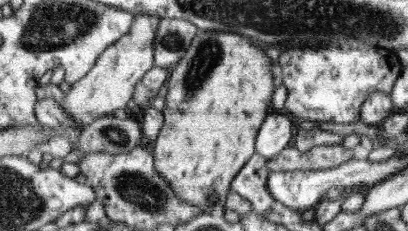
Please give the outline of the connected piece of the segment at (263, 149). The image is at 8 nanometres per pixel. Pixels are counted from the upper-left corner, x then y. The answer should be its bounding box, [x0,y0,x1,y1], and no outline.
[256,109,292,160]

